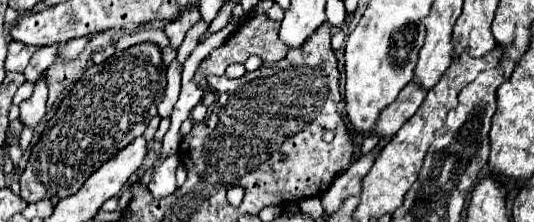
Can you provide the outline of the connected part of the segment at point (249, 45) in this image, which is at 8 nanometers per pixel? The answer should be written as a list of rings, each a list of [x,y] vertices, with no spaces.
[[[257,16],[257,18],[253,18],[253,20],[246,20],[223,46],[215,49],[200,63],[195,74],[196,82],[201,86],[201,89],[205,91],[208,88],[205,77],[206,73],[223,76],[229,64],[233,64],[233,62],[241,62],[241,64],[243,64],[251,54],[261,56],[265,62],[279,62],[279,60],[283,60],[289,50],[287,50],[287,46],[279,40],[277,34],[279,34],[279,22],[267,20],[267,18],[263,18],[263,16]]]

